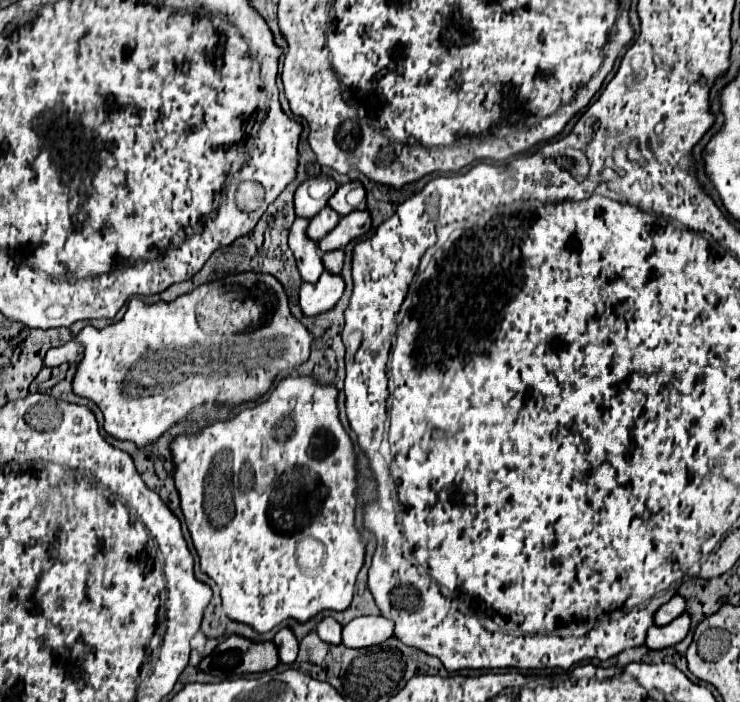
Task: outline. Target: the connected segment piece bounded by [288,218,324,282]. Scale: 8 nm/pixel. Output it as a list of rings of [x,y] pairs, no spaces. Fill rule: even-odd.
[[[296,218],[292,230],[290,230],[290,250],[296,258],[296,266],[300,270],[300,276],[304,282],[316,282],[320,274],[324,272],[324,266],[320,264],[320,248],[314,240],[306,236],[308,220],[306,218]]]

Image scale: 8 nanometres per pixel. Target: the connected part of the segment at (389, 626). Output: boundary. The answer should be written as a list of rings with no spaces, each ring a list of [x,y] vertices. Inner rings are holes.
[[[362,616],[342,628],[342,644],[348,648],[368,648],[394,636],[394,624],[384,616]]]

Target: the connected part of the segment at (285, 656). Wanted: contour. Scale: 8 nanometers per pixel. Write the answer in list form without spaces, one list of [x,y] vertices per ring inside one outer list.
[[[282,628],[282,630],[276,634],[274,644],[278,646],[278,656],[280,656],[280,662],[282,662],[282,664],[292,664],[292,662],[296,660],[298,640],[296,640],[296,636],[294,636],[288,628]]]

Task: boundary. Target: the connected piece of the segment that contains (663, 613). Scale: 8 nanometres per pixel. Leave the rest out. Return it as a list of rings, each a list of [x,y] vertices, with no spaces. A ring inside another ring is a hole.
[[[674,596],[670,602],[666,602],[654,616],[654,624],[656,626],[666,626],[670,624],[674,618],[678,618],[684,612],[684,600],[680,600],[680,596]]]

